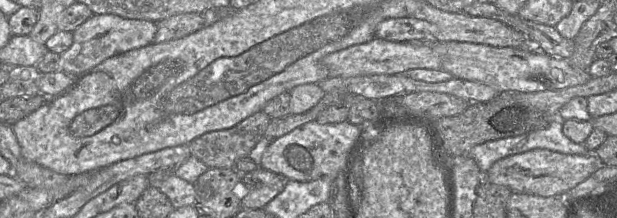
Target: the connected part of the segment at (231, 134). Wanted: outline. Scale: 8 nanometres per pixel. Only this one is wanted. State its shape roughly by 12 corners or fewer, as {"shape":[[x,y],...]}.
{"shape":[[259,111],[231,128],[189,143],[209,168],[235,169],[264,137]]}

